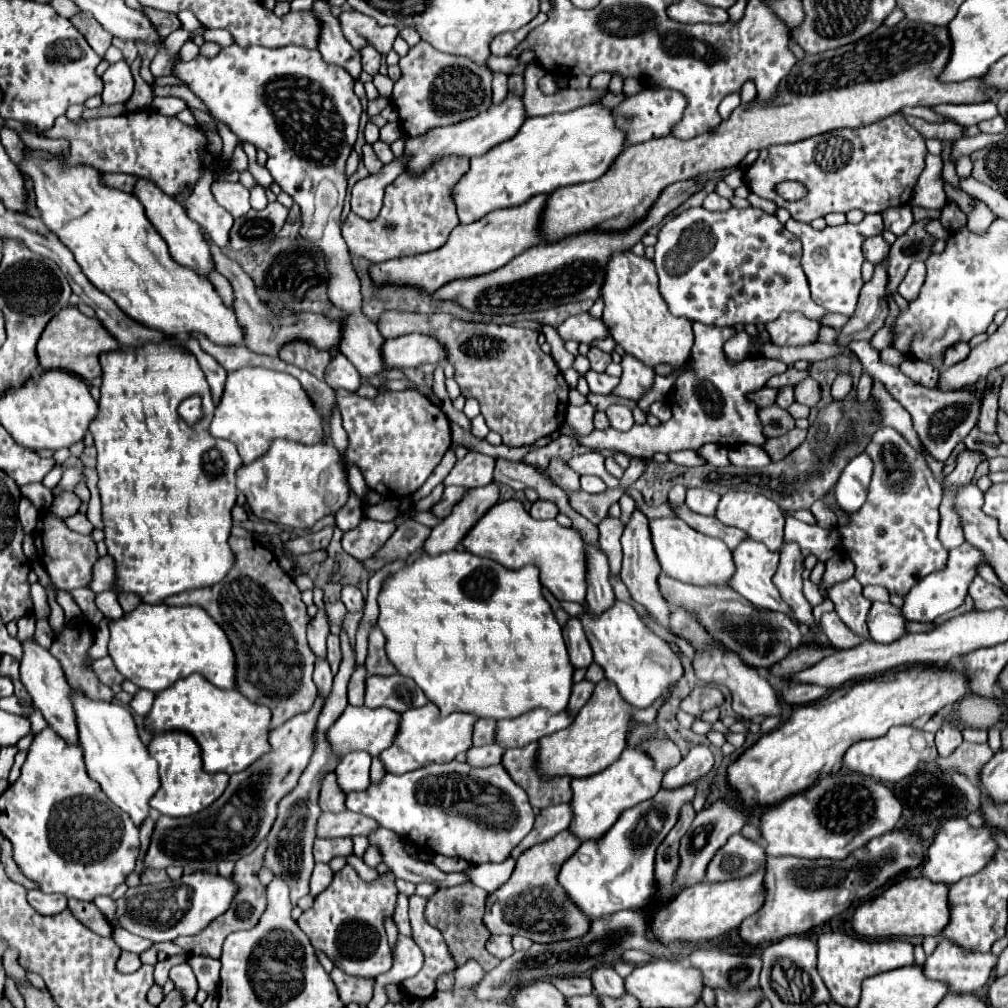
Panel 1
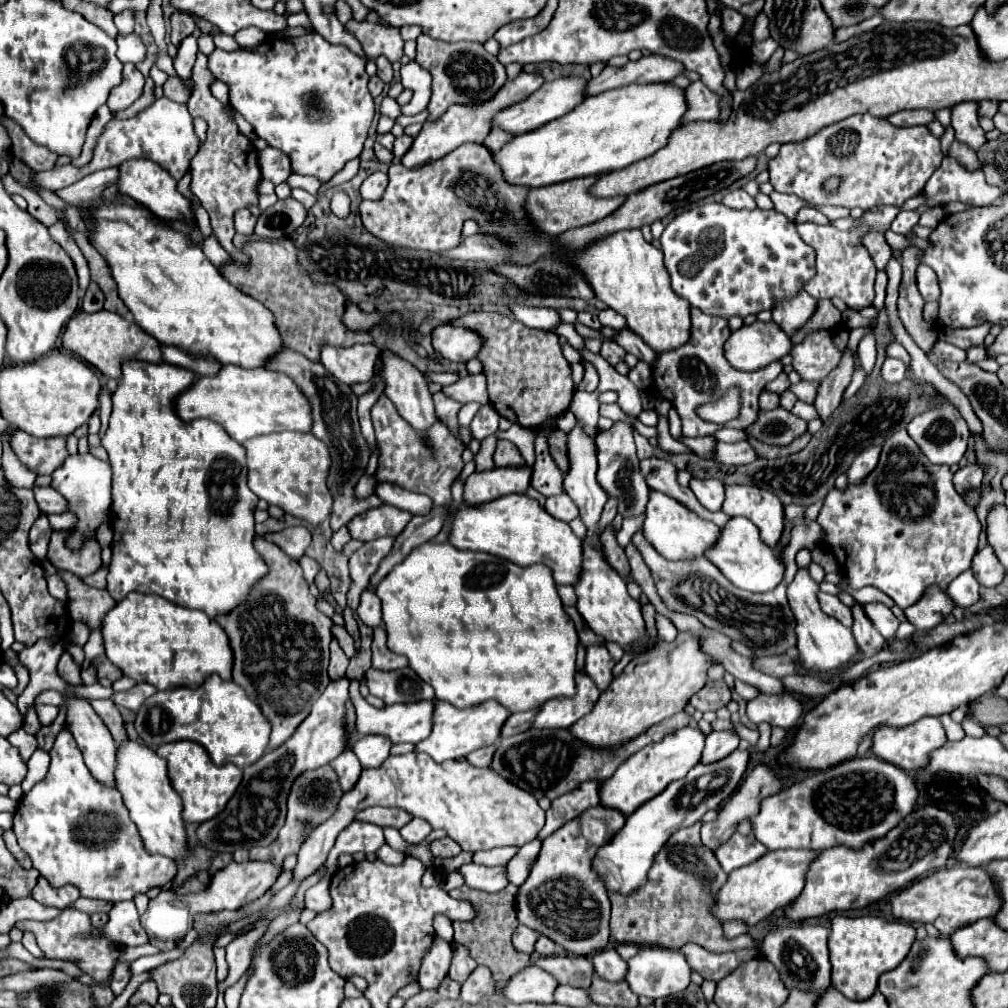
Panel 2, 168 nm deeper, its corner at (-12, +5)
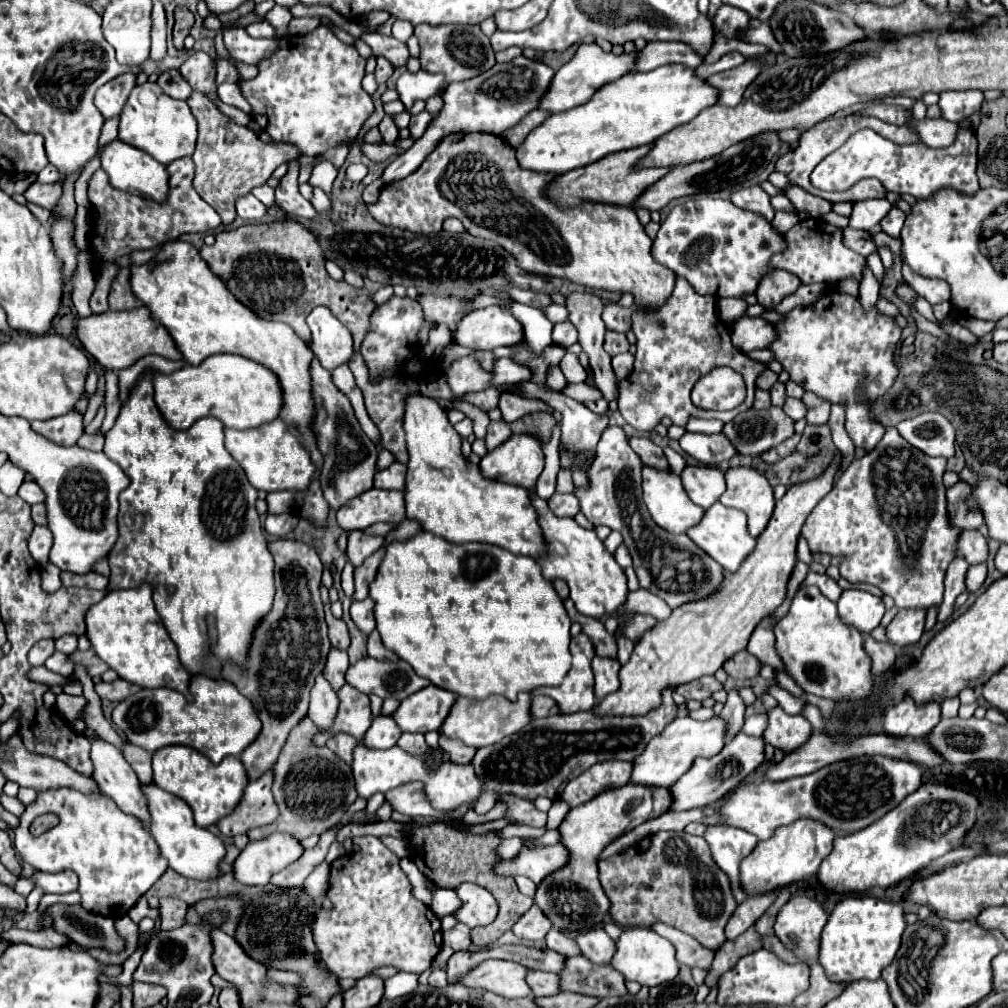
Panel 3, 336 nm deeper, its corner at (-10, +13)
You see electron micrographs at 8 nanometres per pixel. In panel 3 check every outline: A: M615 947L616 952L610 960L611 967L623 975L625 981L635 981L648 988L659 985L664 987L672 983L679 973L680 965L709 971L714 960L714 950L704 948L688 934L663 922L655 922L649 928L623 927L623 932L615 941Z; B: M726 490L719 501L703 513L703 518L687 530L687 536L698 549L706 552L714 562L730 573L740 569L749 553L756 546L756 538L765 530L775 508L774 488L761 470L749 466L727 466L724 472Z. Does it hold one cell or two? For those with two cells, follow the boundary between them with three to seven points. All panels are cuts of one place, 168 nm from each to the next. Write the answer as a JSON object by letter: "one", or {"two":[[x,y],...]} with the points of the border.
{"A":{"two":[[650,928],[664,937],[673,946],[675,950],[674,956],[680,964]]},"B":{"two":[[719,501],[726,506],[740,509],[746,515],[746,530],[755,539]]}}

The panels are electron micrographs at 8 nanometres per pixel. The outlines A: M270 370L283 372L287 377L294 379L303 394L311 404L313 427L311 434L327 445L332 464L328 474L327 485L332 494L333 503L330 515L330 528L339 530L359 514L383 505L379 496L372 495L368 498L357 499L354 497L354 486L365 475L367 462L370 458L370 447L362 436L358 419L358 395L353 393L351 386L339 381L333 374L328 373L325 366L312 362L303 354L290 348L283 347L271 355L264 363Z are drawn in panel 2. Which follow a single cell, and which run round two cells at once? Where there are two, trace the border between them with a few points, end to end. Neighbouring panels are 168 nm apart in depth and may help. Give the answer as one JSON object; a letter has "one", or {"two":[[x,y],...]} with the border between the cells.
{"A":"one"}

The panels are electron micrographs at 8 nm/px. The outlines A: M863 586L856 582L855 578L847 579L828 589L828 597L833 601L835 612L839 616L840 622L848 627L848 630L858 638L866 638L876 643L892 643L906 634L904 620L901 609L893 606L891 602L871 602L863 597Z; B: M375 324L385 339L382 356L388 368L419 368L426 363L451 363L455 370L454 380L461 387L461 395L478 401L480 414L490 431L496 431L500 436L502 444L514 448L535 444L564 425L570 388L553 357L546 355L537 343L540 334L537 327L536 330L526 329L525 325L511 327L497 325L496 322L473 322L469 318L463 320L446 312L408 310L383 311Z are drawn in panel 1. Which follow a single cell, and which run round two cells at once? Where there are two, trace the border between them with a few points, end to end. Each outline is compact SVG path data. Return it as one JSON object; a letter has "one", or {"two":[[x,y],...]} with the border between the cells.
{"A":{"two":[[872,602],[865,618],[869,638]]},"B":{"two":[[385,340],[409,332],[428,334],[436,338],[446,349],[447,360]]}}

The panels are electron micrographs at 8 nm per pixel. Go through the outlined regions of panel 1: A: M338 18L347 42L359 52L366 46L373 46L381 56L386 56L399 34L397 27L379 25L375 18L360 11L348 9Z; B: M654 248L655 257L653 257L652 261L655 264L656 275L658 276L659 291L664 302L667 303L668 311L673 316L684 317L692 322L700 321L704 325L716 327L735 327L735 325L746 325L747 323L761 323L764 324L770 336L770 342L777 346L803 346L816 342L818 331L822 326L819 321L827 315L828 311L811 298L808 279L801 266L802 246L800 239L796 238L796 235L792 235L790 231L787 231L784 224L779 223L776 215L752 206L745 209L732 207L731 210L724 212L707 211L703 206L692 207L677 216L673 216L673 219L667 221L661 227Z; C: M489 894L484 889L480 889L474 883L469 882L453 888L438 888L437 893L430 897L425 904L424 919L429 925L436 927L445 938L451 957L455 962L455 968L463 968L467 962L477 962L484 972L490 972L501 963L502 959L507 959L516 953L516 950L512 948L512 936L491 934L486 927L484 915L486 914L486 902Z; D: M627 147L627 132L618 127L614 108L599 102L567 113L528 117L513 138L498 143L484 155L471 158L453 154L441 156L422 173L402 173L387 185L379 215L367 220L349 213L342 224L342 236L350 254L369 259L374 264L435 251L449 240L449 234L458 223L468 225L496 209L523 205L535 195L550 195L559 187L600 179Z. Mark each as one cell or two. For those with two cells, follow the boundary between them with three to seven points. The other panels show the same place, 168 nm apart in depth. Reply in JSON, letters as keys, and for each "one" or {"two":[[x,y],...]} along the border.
{"A":"one","B":{"two":[[818,322],[797,311],[783,311],[773,320],[763,323]]},"C":{"two":[[492,934],[486,940],[485,947],[500,960]]},"D":{"two":[[470,158],[469,168],[453,187],[452,197],[459,222]]}}

